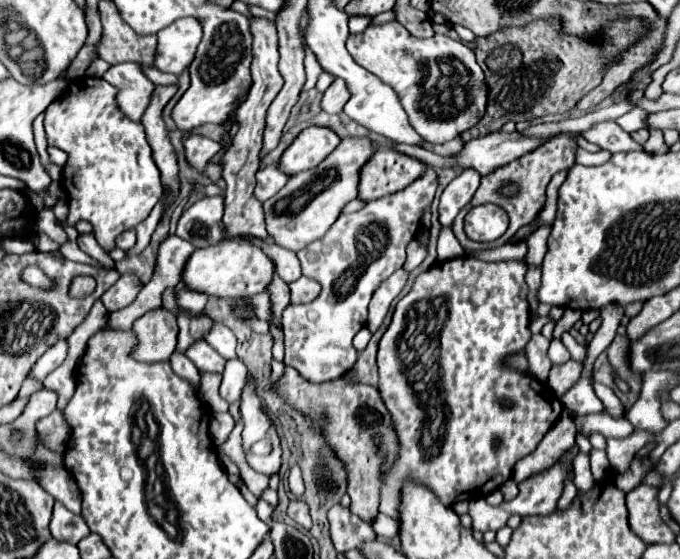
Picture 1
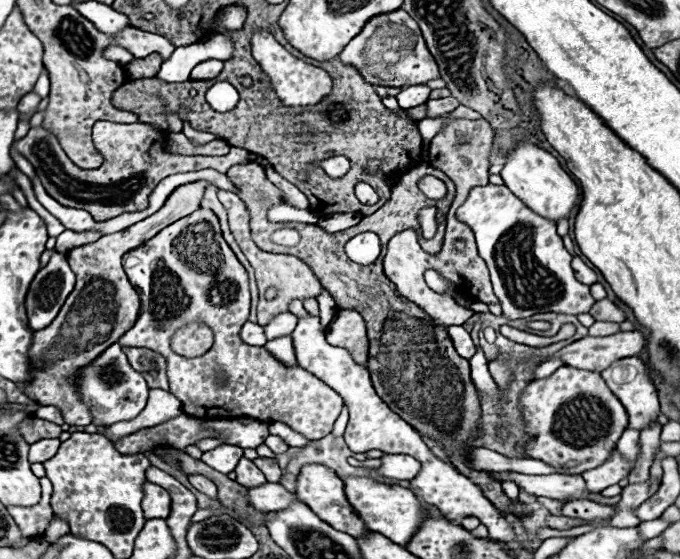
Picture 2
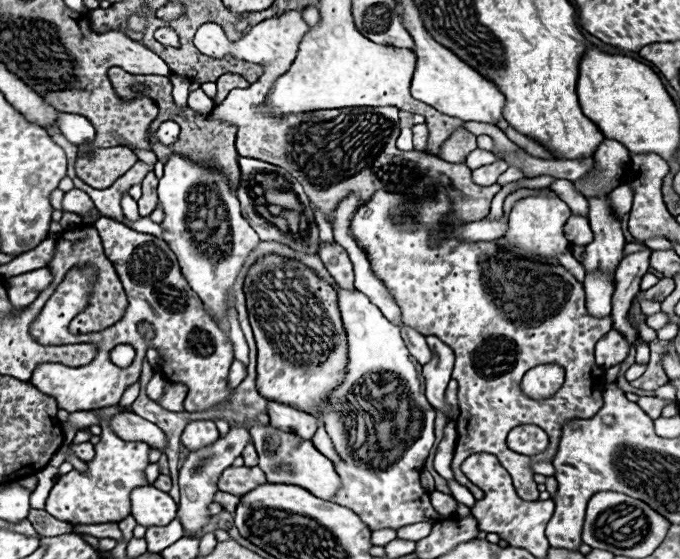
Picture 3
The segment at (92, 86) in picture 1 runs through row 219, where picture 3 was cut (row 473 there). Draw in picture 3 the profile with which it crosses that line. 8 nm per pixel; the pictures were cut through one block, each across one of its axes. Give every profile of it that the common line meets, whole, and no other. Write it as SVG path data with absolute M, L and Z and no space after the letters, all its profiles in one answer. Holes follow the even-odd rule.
M108 406L96 410L102 429L100 442L94 446L96 456L94 456L94 460L90 460L86 464L88 466L86 472L79 473L77 470L73 470L56 480L54 488L50 490L48 502L46 502L46 512L50 512L54 518L68 522L72 526L76 526L76 524L120 522L128 516L128 510L130 510L128 494L136 486L148 486L144 470L150 464L148 462L150 446L142 444L142 442L126 442L110 430L109 419L120 412L120 406ZM74 488L78 492L76 498L80 498L80 502L74 502Z

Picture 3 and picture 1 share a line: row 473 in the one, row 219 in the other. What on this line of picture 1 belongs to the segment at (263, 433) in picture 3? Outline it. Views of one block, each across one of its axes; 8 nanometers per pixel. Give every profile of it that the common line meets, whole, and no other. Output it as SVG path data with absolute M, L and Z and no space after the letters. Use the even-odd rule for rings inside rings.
M364 138L342 140L332 152L332 156L328 156L328 160L312 168L312 172L300 172L294 178L290 178L288 184L276 196L262 204L266 230L270 238L278 246L288 248L292 252L298 252L314 240L320 240L340 216L342 206L356 198L360 166L368 162L368 156L372 156L372 152L374 146Z

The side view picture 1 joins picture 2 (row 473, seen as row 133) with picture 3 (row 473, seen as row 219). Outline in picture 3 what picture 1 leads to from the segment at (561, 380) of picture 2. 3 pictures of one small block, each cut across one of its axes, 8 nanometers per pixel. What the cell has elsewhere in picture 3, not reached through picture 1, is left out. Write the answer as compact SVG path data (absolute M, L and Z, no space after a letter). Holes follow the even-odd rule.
M378 192L372 202L356 210L350 232L360 244L360 248L368 254L368 260L372 264L374 274L388 286L390 294L394 294L396 304L402 310L402 318L408 326L420 330L420 334L428 336L434 334L448 346L452 346L456 354L456 366L454 366L454 378L458 380L458 408L460 416L456 420L456 432L458 432L458 446L456 456L452 462L452 470L456 472L456 480L466 486L476 500L482 500L484 492L474 486L464 472L460 470L462 462L476 454L476 452L488 452L494 454L500 464L510 472L514 488L520 498L524 500L538 500L538 490L534 482L532 464L534 462L552 462L552 458L558 452L558 442L562 434L562 426L568 420L574 418L592 418L602 408L602 375L604 369L596 366L594 349L596 343L610 330L612 320L608 318L594 318L586 312L584 304L584 288L580 282L572 278L568 270L564 270L560 264L542 264L542 262L530 262L520 260L512 252L502 250L502 246L494 242L456 242L456 240L444 240L438 246L428 246L428 234L436 234L440 230L448 232L454 230L460 222L442 226L442 220L448 214L448 198L444 198L444 192L436 194L434 198L406 198L390 192ZM540 364L558 364L566 370L566 382L564 388L558 390L556 396L536 402L522 394L520 390L520 378L526 370L540 366ZM520 424L534 424L540 426L548 438L550 446L546 452L538 456L522 456L512 452L506 446L506 436L512 428Z

